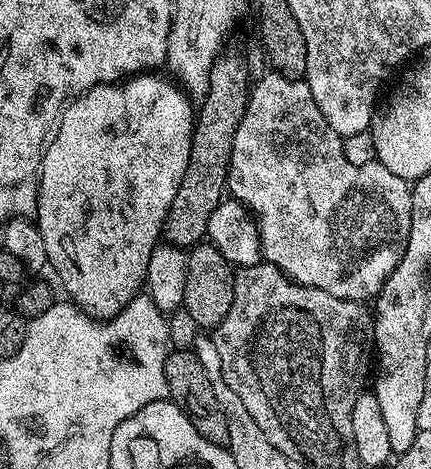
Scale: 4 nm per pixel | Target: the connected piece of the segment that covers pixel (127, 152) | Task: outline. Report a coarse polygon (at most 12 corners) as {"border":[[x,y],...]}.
{"border":[[158,75],[62,110],[49,268],[95,319],[146,284],[195,106]]}

